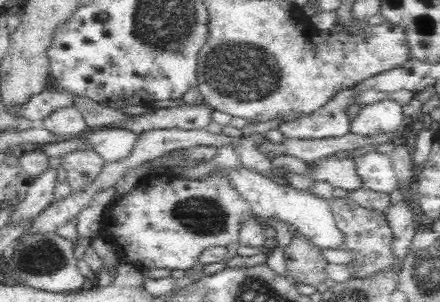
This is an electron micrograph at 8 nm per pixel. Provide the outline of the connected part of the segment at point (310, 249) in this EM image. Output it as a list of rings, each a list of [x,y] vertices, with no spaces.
[[[298,231],[285,248],[285,261],[289,277],[293,283],[317,286],[328,278],[326,253]]]

